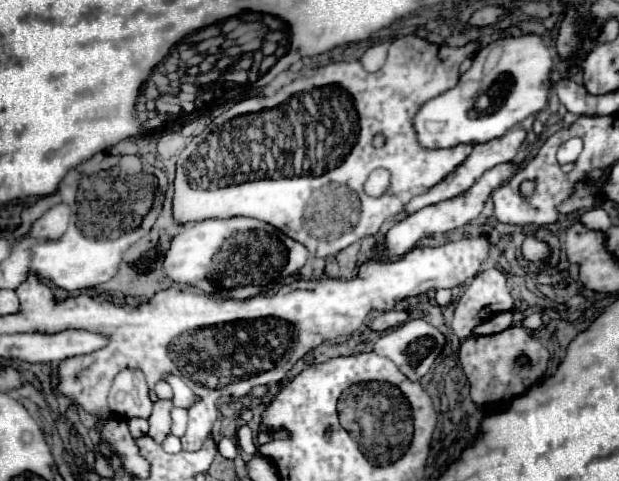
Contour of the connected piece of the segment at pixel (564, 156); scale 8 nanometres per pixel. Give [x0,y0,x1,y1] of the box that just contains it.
[558,137,582,165]

